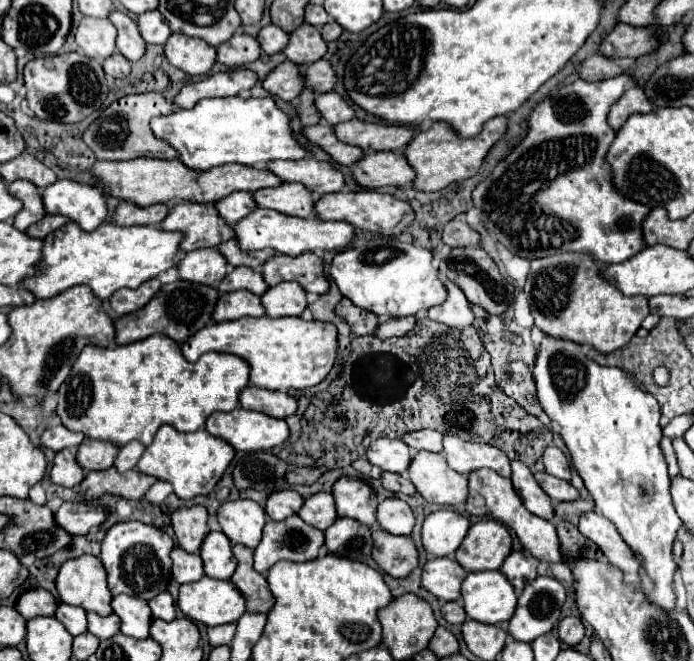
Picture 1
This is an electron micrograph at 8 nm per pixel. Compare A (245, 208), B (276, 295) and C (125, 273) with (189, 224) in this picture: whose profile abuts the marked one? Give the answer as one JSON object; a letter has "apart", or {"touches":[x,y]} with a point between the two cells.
{"A":{"touches":[222,216]},"B":"apart","C":{"touches":[177,231]}}

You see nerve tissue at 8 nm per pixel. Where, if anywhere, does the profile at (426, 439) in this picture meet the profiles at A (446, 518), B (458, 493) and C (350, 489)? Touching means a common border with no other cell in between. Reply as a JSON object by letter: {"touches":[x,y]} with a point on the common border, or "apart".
{"A":"apart","B":{"touches":[428,451]},"C":"apart"}

